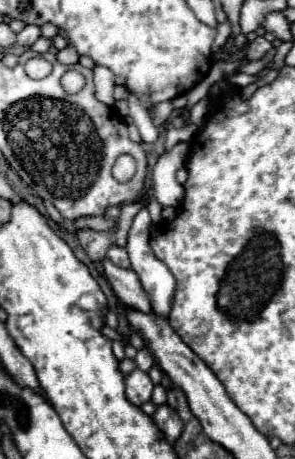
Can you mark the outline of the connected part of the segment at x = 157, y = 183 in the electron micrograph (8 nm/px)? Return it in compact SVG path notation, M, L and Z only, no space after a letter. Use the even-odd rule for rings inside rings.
M178 143L172 151L160 155L156 167L152 169L154 197L160 201L162 207L180 207L184 199L184 187L176 181L176 171L186 165L188 155L190 145Z

